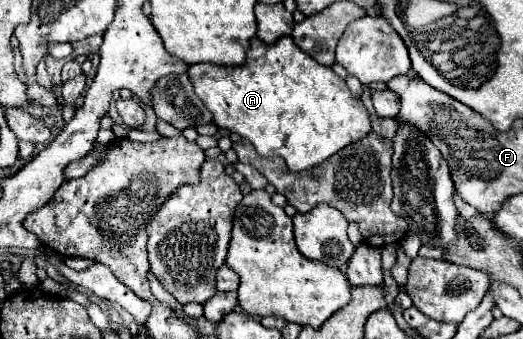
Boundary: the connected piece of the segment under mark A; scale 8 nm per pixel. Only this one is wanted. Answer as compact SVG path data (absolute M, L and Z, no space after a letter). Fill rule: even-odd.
M254 36L242 66L194 64L188 66L186 72L192 80L196 96L212 112L218 128L228 128L230 132L250 140L260 156L282 156L292 172L300 172L324 162L328 156L336 154L350 142L360 140L372 130L368 110L362 102L352 98L346 82L338 78L330 66L322 66L306 52L300 52L290 36L282 36L276 40L276 44L266 44Z

